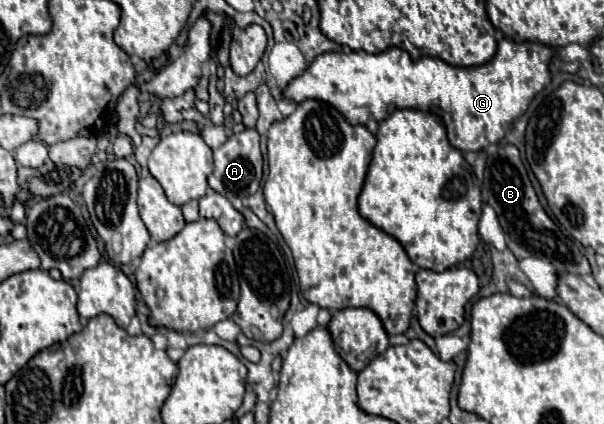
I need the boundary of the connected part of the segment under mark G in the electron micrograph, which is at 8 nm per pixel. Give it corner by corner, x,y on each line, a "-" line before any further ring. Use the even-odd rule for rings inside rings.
500,40
498,50
492,56
490,62
482,66
470,66
470,68
458,68
442,62
440,58
424,56
420,60
412,60
410,54
402,48
388,48
380,54
368,54
364,50
358,52
326,52
320,54
302,76
294,78
286,88
284,96
292,98
296,102
304,102
308,98
324,100
332,106
336,106
344,118
350,124
366,124
368,120
382,122
386,120
396,108
416,108
438,114
448,130
448,140
454,148
462,152
478,152
480,148
486,148
488,144
496,144
504,138
510,124
520,118
530,100
550,82
548,62
552,60
554,50
542,44
534,42
512,42
512,40

